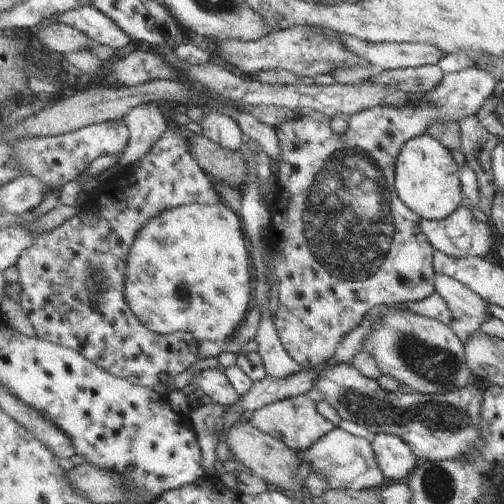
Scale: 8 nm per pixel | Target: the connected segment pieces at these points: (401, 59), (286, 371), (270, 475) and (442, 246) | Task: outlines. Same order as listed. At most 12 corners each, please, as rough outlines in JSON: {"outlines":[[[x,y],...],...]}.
{"outlines":[[[339,33],[343,46],[385,70],[438,65],[433,44],[373,44]],[[261,312],[256,336],[268,376],[305,368],[287,354],[271,312]],[[236,422],[226,444],[243,467],[287,492],[300,489],[297,451]],[[459,207],[440,221],[421,220],[437,251],[453,258],[485,257],[493,226]]]}

